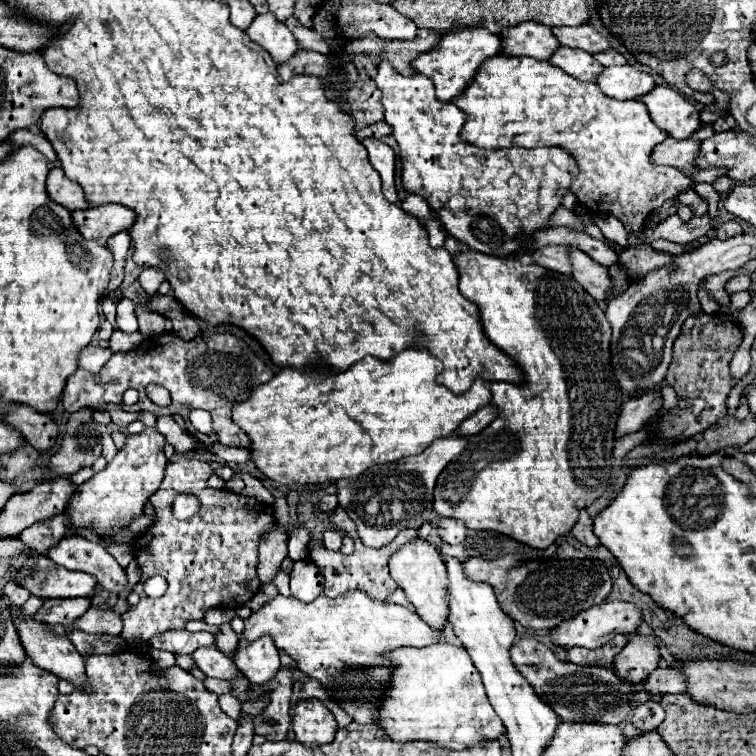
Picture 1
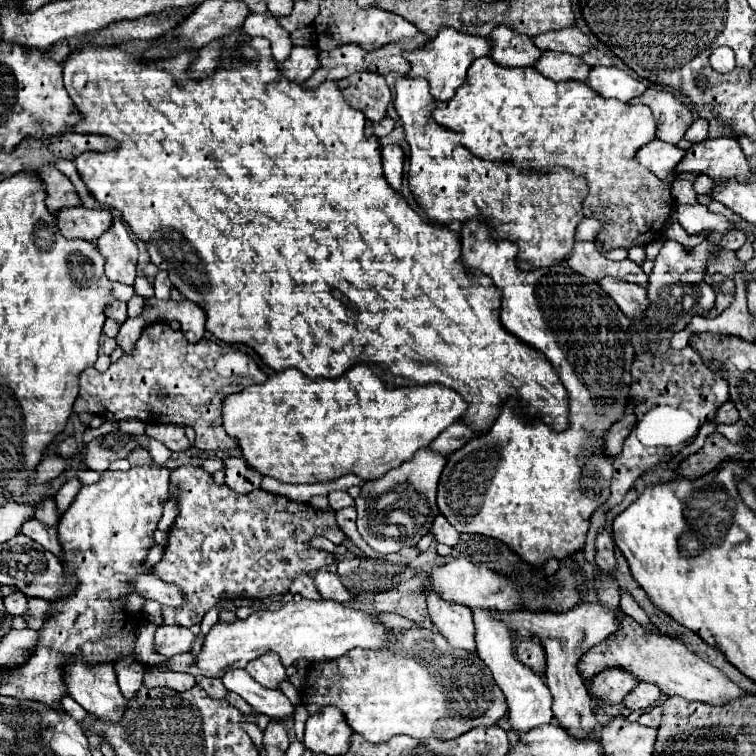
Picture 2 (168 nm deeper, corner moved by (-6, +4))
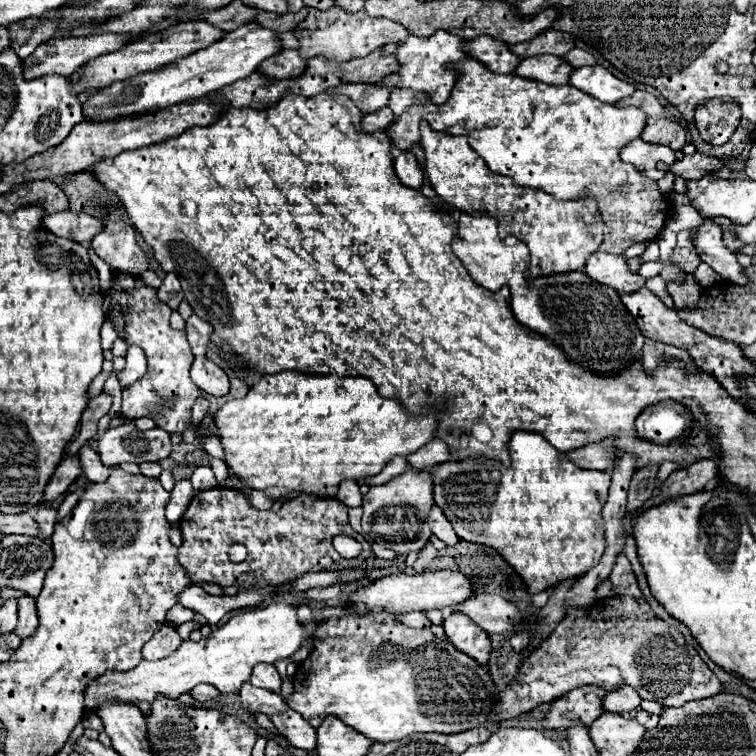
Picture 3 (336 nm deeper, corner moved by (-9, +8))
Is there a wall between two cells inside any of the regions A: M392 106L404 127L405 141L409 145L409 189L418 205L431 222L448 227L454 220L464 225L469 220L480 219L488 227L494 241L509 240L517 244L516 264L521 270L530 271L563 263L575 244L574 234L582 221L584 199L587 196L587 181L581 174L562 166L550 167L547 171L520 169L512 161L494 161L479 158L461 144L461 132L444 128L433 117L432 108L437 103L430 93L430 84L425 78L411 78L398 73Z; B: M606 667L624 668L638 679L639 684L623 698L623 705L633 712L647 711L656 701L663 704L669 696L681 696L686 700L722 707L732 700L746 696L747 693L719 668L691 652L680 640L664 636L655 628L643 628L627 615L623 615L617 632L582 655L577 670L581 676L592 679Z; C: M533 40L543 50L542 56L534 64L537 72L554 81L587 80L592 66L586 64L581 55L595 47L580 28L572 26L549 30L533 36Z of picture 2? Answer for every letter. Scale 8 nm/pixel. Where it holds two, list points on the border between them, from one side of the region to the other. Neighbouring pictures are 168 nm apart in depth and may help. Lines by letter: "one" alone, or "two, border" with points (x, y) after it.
A: one
B: two, border (639, 682), (655, 683), (667, 696)
C: two, border (543, 51), (552, 49), (554, 51), (566, 51), (580, 55)

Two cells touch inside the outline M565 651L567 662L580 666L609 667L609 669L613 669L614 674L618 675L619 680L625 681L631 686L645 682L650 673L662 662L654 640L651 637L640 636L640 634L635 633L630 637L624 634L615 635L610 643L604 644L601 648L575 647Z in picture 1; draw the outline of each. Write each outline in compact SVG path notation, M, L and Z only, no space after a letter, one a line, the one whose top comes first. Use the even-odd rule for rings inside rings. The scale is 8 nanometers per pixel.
M633 633L622 651L614 656L613 664L609 666L609 669L613 669L619 680L634 686L645 682L650 673L661 665L661 662L660 652L654 640L651 637Z
M618 634L610 640L610 643L604 644L601 648L585 649L581 647L570 648L566 651L567 662L580 666L609 667L613 664L614 656L622 651L627 644L629 636Z

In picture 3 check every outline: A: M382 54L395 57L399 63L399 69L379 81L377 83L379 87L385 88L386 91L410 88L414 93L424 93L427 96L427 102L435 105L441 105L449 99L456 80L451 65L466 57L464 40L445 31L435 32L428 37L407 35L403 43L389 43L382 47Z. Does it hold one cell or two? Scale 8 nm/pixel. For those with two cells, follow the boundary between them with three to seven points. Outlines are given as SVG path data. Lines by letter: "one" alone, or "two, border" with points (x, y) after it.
A: one

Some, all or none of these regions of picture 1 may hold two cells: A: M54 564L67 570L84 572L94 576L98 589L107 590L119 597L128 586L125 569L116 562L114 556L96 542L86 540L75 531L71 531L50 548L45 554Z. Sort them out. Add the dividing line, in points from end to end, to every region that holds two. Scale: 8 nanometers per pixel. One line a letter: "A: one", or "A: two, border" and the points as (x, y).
A: one

